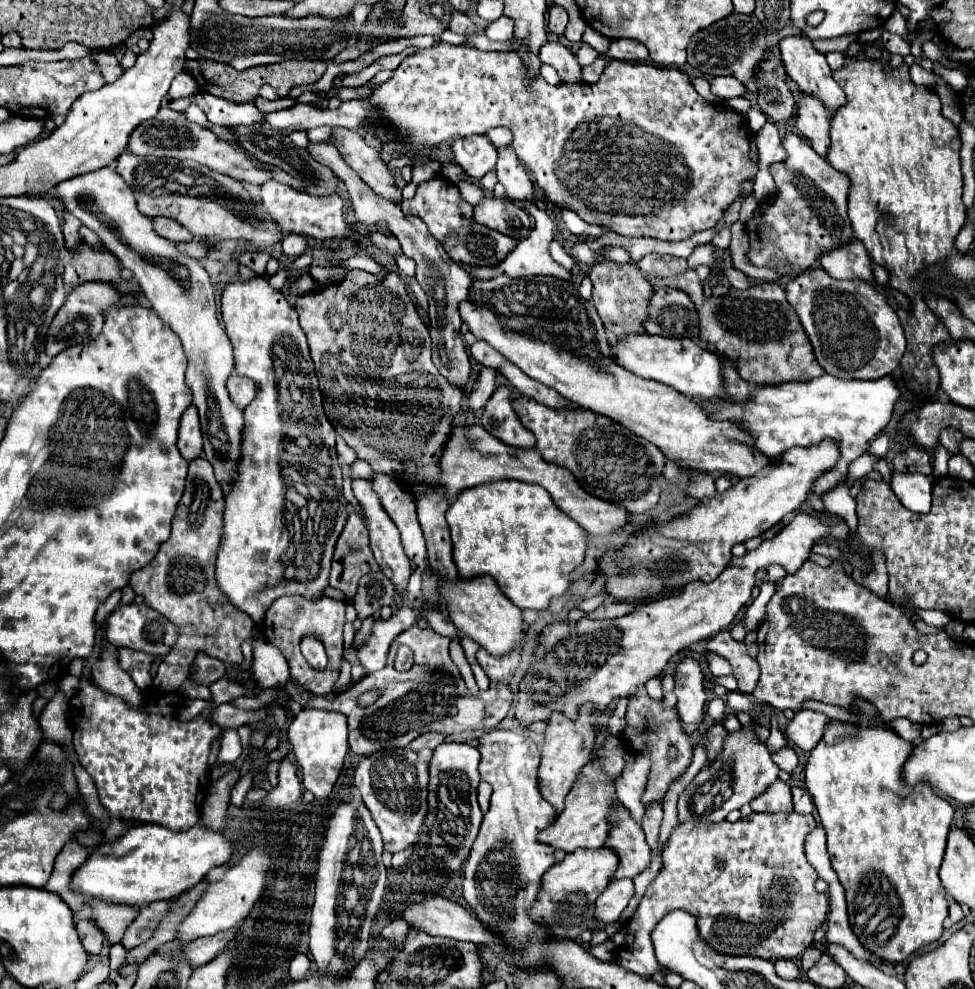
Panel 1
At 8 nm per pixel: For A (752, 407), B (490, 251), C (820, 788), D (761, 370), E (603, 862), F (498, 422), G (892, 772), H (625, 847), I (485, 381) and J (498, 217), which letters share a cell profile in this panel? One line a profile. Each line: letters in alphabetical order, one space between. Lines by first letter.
A
B
C G
D
E
F
H
I
J

